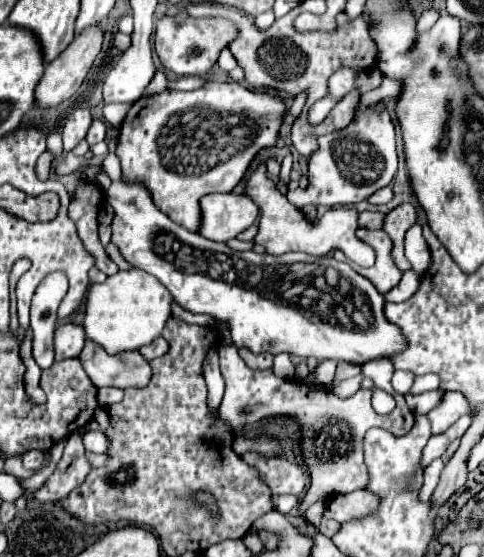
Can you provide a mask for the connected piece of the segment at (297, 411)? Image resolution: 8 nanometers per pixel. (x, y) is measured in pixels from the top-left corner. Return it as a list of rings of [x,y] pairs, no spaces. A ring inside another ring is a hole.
[[[235,345],[221,347],[221,373],[227,381],[225,397],[221,401],[219,413],[221,421],[229,425],[233,433],[237,433],[243,425],[253,425],[269,417],[285,417],[299,423],[301,431],[301,453],[311,477],[309,489],[303,493],[299,501],[299,515],[305,517],[307,509],[331,495],[351,493],[355,489],[365,489],[369,483],[369,473],[363,461],[363,437],[371,427],[381,427],[391,431],[393,435],[405,435],[411,431],[415,417],[407,407],[403,395],[399,395],[391,387],[393,365],[389,359],[375,359],[363,365],[363,373],[375,381],[379,389],[385,389],[397,401],[397,407],[389,415],[377,415],[371,407],[371,389],[359,389],[355,395],[347,399],[339,399],[325,387],[315,387],[309,381],[301,379],[281,379],[271,369],[259,371],[249,369],[241,357],[237,355]]]

